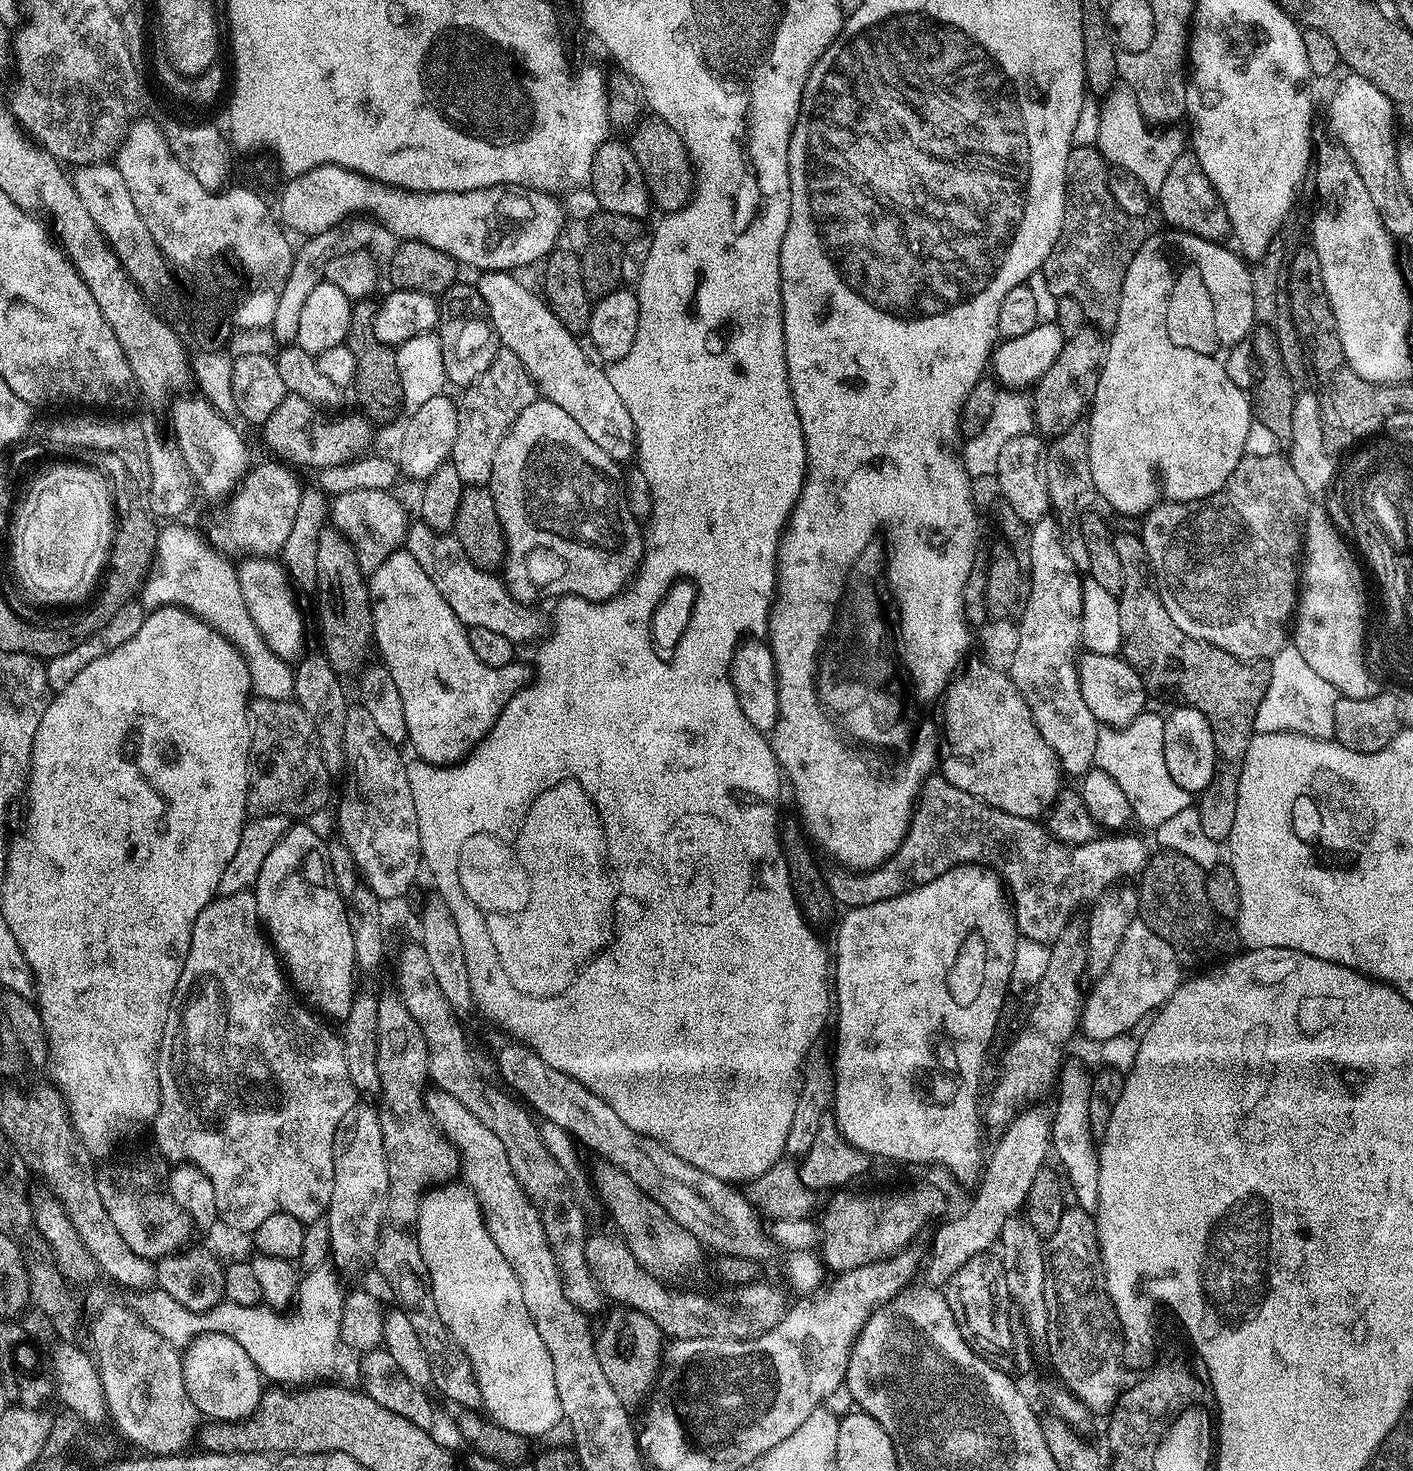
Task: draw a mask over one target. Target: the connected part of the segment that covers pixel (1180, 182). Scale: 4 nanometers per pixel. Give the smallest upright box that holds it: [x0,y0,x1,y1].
[1158,154,1232,242]

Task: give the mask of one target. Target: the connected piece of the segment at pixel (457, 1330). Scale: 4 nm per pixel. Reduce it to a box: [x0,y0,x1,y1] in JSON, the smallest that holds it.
[414,1191,561,1438]

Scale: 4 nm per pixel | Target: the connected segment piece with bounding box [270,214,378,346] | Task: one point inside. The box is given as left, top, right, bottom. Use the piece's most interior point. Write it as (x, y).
(352, 234)

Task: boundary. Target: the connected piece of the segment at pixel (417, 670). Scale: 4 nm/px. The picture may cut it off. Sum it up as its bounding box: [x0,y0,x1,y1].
[368,550,534,766]

